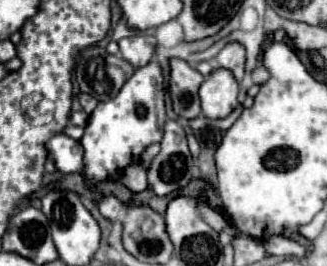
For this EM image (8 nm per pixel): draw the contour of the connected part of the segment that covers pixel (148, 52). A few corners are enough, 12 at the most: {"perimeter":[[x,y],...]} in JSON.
{"perimeter":[[154,36],[122,38],[122,58],[134,68],[150,62]]}

